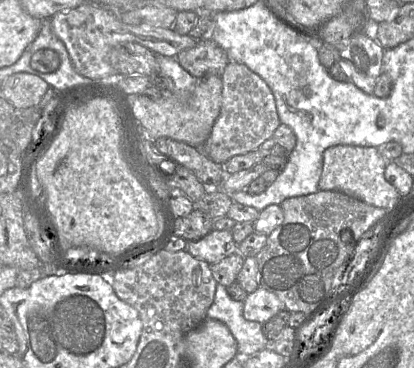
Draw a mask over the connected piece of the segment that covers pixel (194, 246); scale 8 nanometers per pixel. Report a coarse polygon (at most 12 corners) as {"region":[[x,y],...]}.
{"region":[[212,229],[188,241],[193,257],[215,264],[238,250],[232,232]]}

